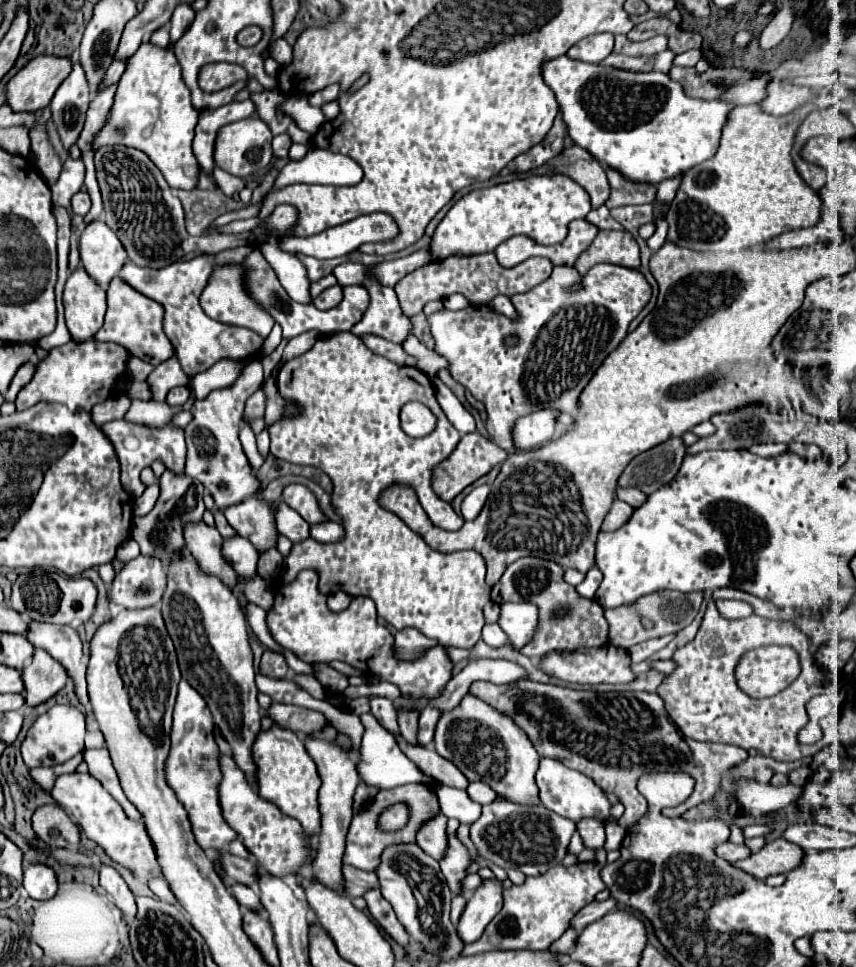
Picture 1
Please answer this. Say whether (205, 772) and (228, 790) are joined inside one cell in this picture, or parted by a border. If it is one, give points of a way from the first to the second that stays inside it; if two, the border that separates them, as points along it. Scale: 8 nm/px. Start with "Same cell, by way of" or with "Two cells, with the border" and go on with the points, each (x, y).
Two cells, with the border (220, 753), (218, 754), (218, 772), (221, 772), (221, 778), (218, 780), (217, 785), (219, 805), (221, 805), (222, 816), (226, 824), (239, 837)

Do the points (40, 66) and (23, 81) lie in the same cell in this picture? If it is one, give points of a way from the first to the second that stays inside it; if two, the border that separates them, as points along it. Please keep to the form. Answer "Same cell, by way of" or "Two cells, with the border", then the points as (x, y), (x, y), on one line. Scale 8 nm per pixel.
Same cell, by way of (32, 74)

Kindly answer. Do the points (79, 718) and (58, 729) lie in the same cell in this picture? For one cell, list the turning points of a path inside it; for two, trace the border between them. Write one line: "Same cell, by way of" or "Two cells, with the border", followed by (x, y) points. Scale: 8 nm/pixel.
Same cell, by way of (68, 722)

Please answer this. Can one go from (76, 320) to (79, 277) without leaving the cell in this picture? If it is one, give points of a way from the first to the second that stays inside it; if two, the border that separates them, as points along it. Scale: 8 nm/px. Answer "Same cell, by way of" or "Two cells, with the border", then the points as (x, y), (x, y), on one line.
Same cell, by way of (80, 299)

